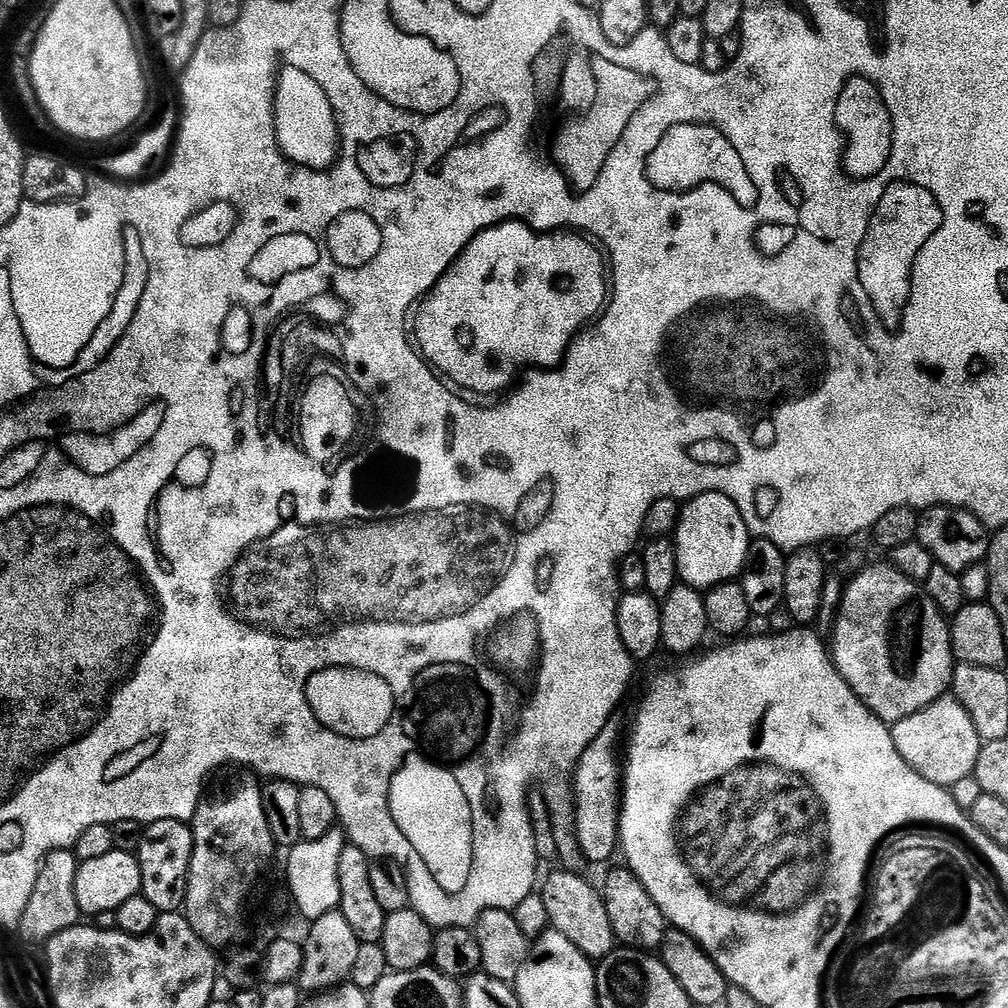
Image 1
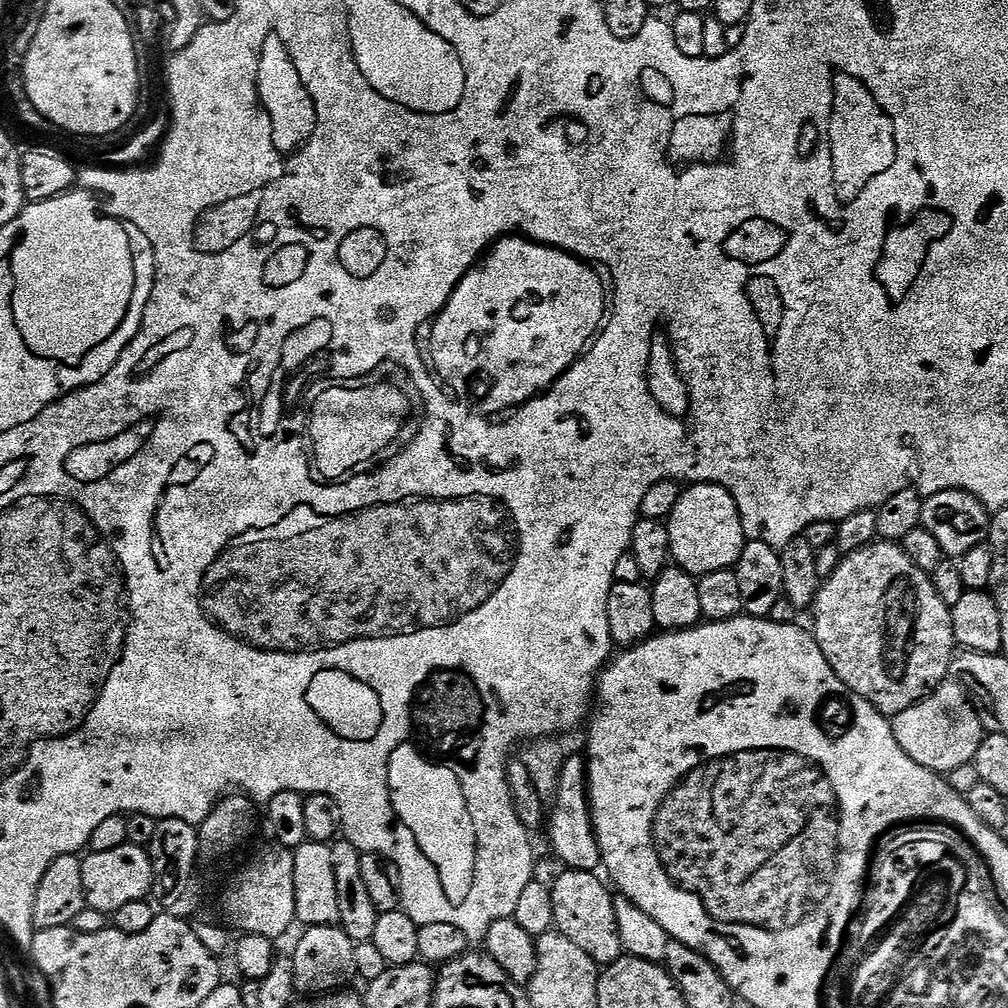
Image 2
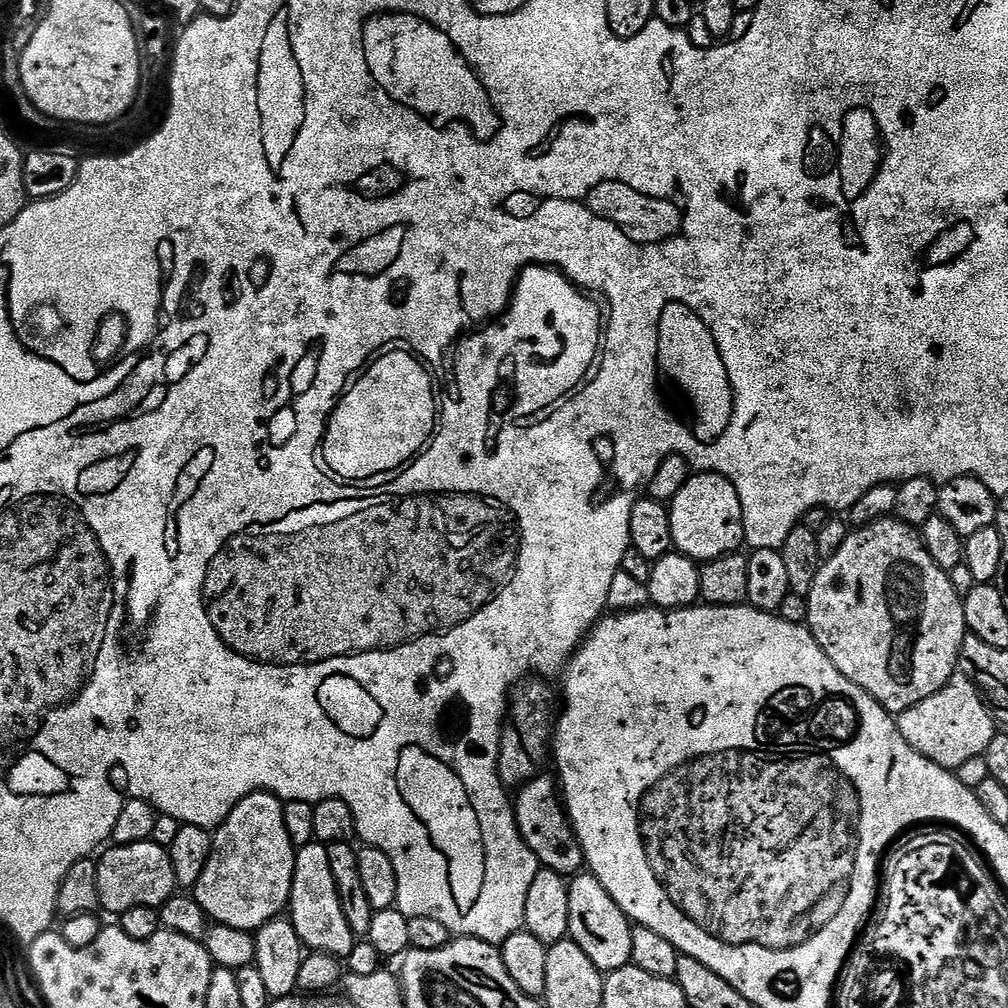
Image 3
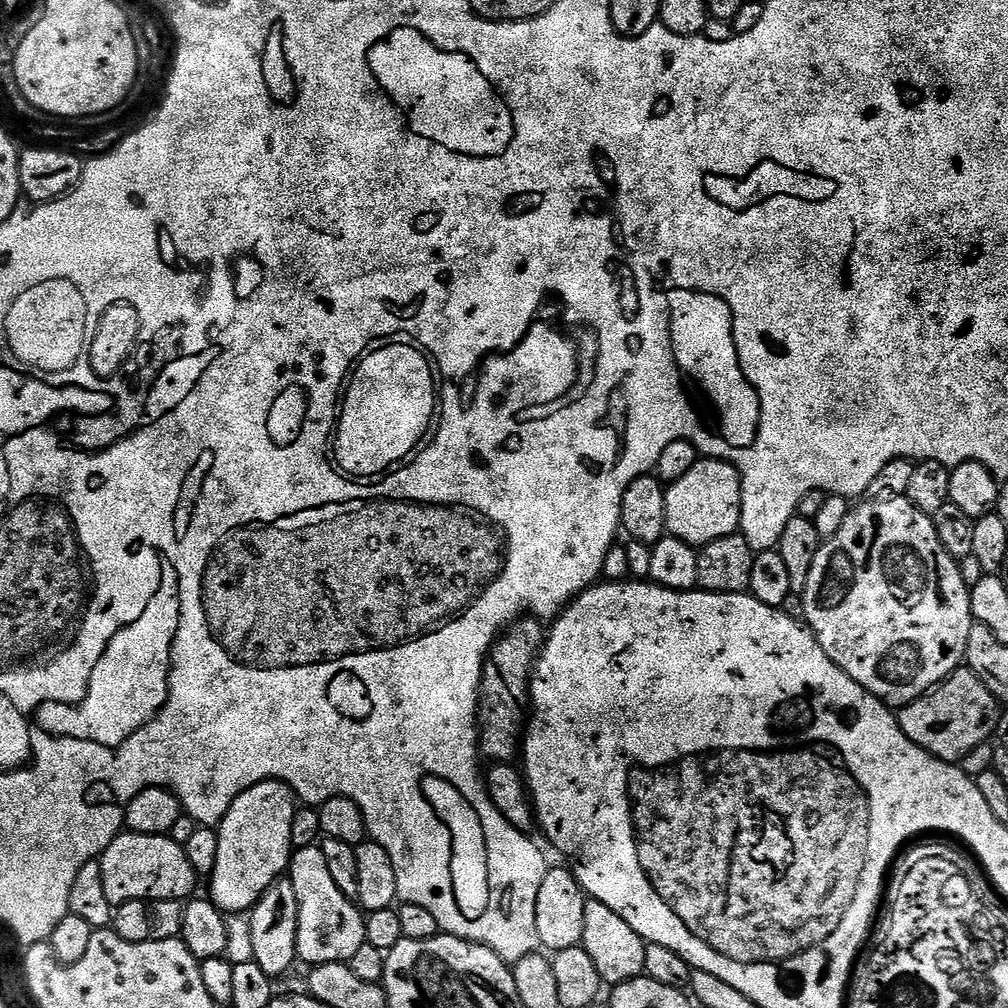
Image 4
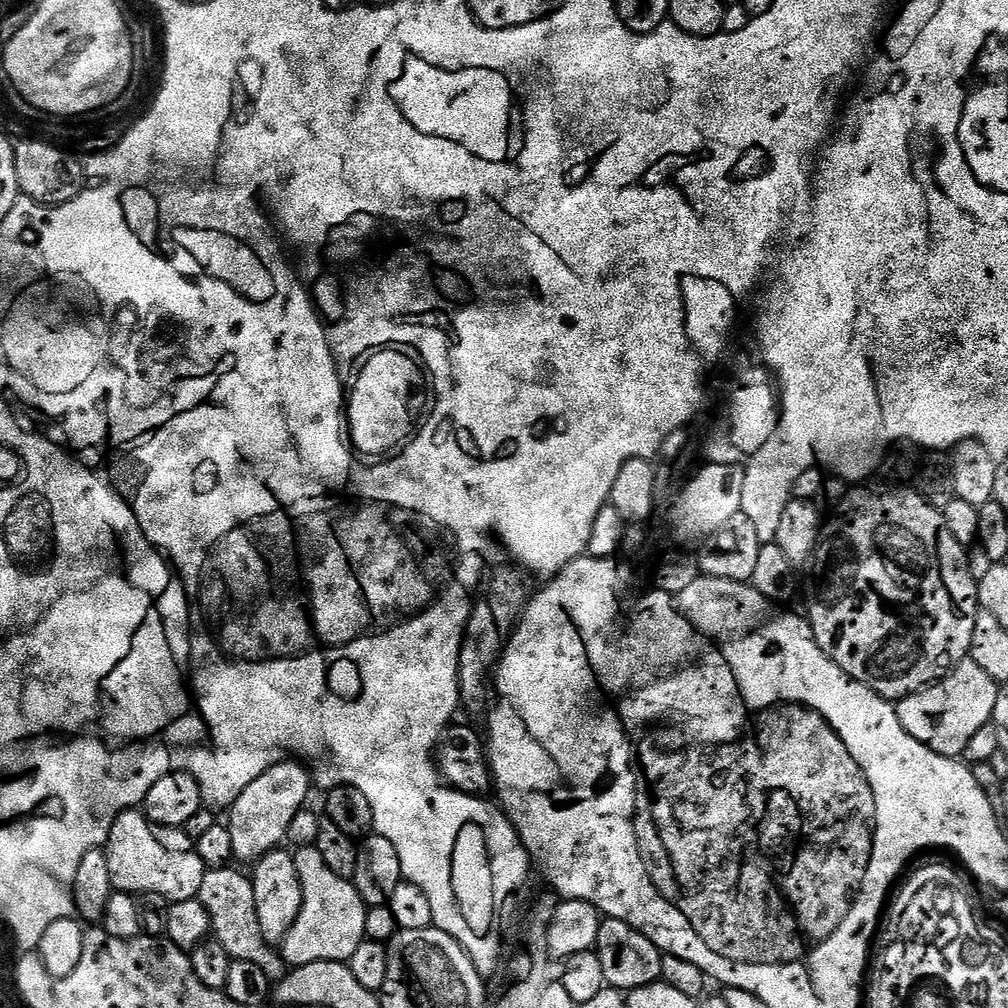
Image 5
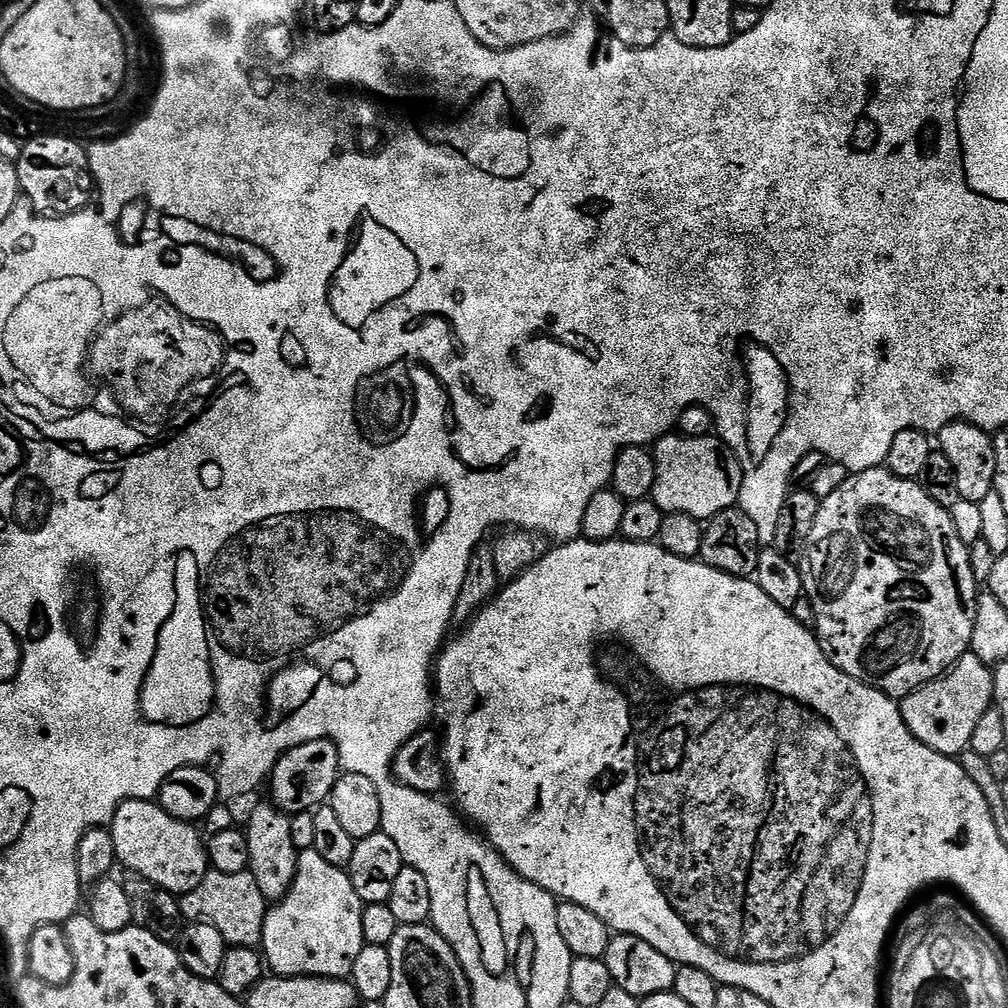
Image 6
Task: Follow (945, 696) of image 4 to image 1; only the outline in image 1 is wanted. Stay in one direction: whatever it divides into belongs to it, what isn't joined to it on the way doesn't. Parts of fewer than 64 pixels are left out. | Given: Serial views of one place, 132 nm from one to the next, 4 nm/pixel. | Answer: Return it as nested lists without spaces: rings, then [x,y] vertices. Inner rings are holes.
[[[941,698],[922,711],[902,718],[891,725],[892,741],[902,754],[905,762],[926,782],[934,782],[939,788],[951,789],[954,782],[962,782],[962,778],[972,775],[978,760],[982,737],[974,726],[966,710],[955,698]]]

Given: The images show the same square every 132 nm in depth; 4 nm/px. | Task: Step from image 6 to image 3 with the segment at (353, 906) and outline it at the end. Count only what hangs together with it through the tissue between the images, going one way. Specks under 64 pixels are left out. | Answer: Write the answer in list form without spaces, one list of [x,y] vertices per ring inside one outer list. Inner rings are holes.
[[[313,842],[296,853],[290,919],[305,949],[312,952],[346,958],[358,942],[358,937],[350,930],[350,922],[346,922],[346,914],[342,914],[342,902],[338,902],[338,890],[334,886],[334,874],[330,874],[330,854],[326,844]]]

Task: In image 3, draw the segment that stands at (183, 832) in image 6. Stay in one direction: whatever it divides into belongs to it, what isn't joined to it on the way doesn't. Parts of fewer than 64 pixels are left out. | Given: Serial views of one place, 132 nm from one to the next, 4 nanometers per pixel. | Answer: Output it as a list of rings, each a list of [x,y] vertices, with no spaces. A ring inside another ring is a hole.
[[[143,840],[137,844],[118,844],[109,847],[104,857],[99,857],[98,898],[103,911],[119,914],[126,910],[134,910],[134,906],[150,906],[159,909],[161,904],[177,895],[174,868],[168,857],[168,849],[156,845],[151,840]]]

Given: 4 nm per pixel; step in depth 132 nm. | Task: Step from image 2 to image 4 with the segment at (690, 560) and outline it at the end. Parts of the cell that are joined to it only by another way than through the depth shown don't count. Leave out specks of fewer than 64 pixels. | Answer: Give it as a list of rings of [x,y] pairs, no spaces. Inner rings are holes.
[[[697,459],[686,475],[666,488],[668,532],[693,546],[703,546],[718,538],[737,535],[741,510],[740,475],[733,464],[724,460]]]

